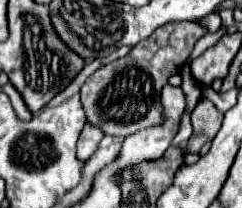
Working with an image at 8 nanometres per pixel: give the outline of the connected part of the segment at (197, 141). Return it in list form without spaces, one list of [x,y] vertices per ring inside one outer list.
[[[202,97],[192,113],[192,125],[194,125],[194,133],[188,141],[186,151],[190,153],[198,153],[208,141],[212,141],[216,137],[216,133],[222,127],[222,119],[224,115],[214,107],[212,101],[208,101],[206,97]]]

